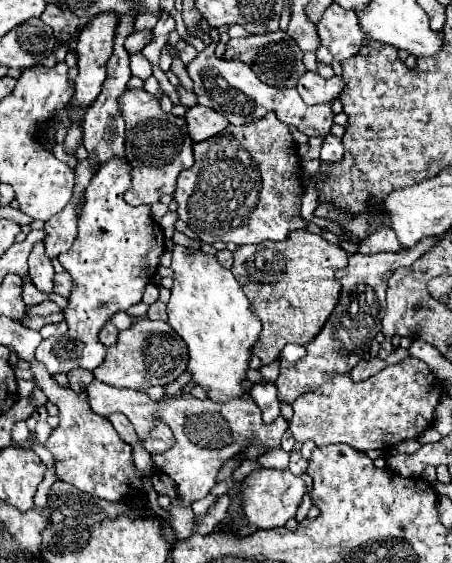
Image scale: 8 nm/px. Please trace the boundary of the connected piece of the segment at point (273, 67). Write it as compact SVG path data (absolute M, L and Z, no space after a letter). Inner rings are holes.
M286 31L252 35L252 37L244 37L244 39L230 39L226 43L224 59L238 59L238 61L248 63L254 69L254 73L260 77L260 81L264 81L266 85L278 87L278 89L296 87L302 73L306 73L306 67L302 63L302 51L298 49L296 41Z

